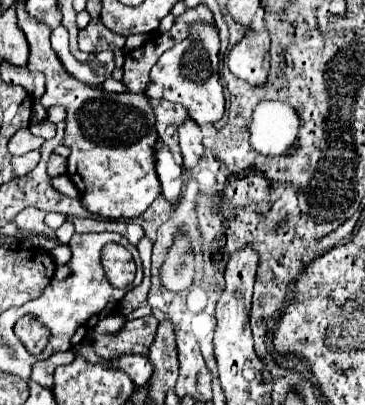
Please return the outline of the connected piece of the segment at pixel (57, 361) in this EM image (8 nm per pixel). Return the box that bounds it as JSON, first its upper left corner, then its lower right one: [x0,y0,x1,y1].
[31,353,73,389]

